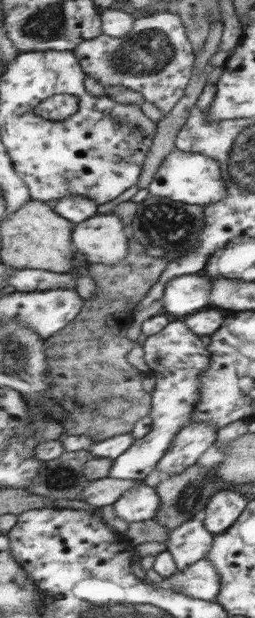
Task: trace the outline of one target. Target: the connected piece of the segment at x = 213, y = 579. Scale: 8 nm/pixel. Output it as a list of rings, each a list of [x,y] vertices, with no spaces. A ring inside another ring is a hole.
[[[206,557],[166,580],[177,591],[205,601],[216,601],[221,594],[221,574]]]

